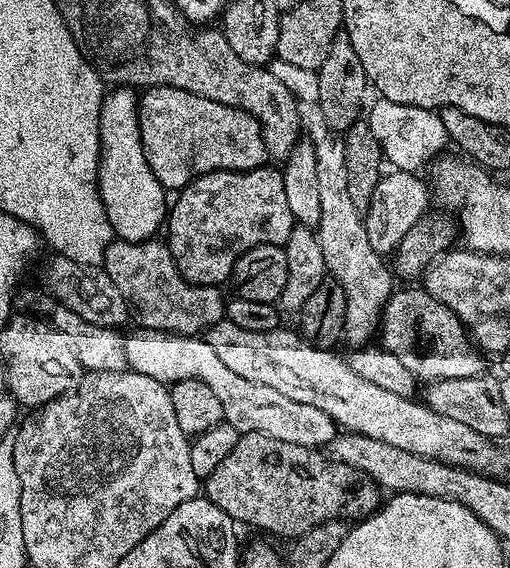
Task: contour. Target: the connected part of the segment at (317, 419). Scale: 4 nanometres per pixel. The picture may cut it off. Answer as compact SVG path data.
M136 329L132 336L124 339L124 352L131 370L154 377L159 383L171 385L183 379L197 379L210 385L218 401L222 401L224 422L234 425L234 429L242 433L257 431L278 441L290 441L290 445L317 449L328 445L338 435L338 424L322 413L322 409L302 405L302 401L290 401L290 397L278 393L278 389L258 385L258 381L246 381L246 377L238 377L238 373L226 369L218 353L210 349L207 338Z

